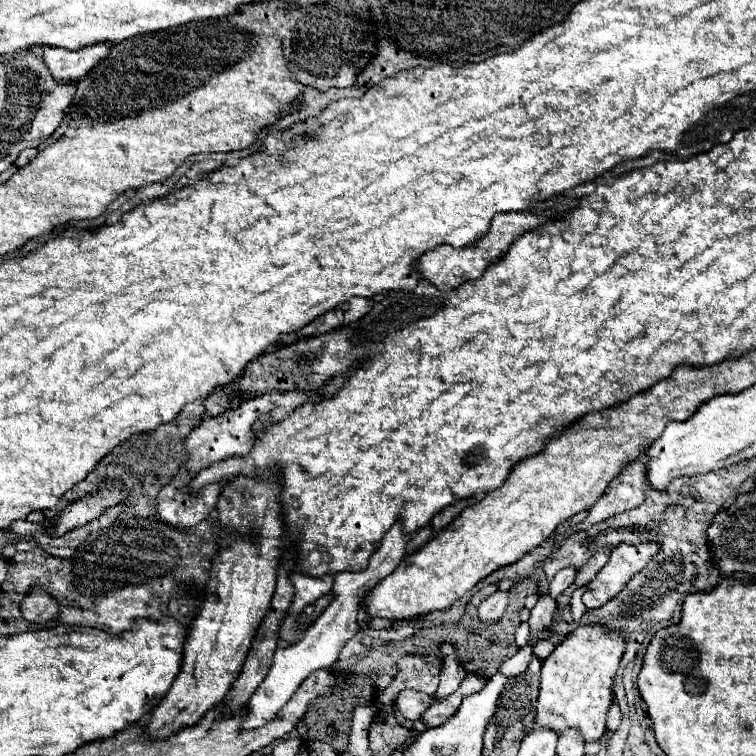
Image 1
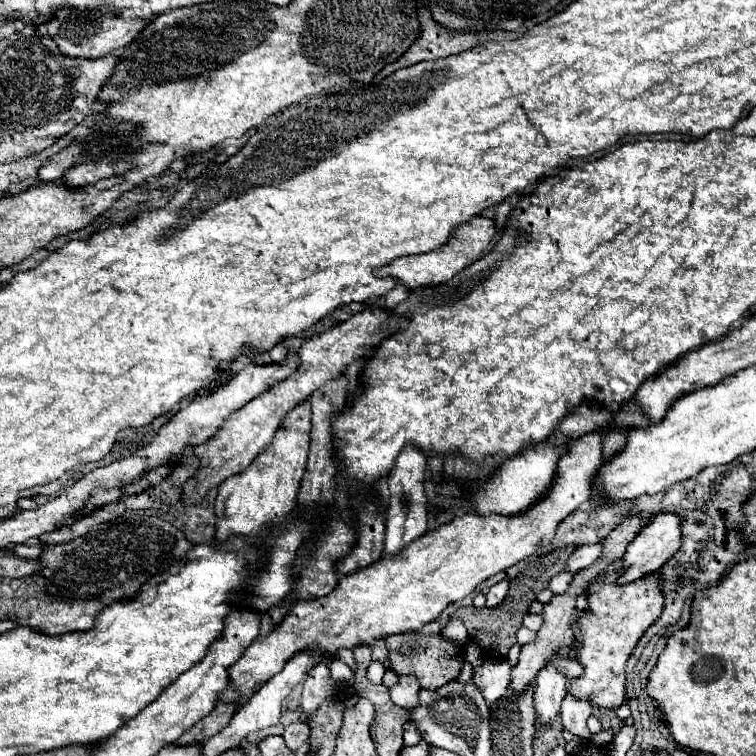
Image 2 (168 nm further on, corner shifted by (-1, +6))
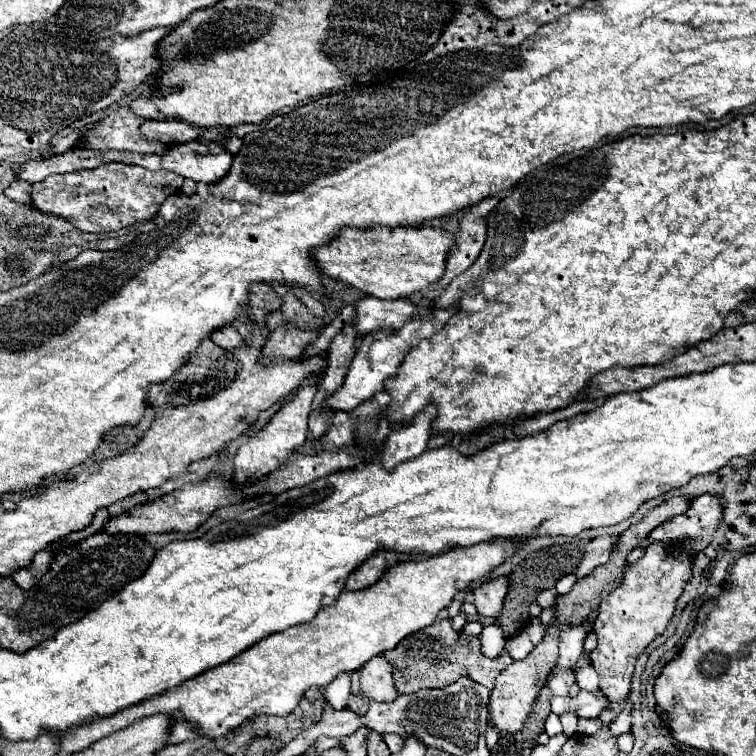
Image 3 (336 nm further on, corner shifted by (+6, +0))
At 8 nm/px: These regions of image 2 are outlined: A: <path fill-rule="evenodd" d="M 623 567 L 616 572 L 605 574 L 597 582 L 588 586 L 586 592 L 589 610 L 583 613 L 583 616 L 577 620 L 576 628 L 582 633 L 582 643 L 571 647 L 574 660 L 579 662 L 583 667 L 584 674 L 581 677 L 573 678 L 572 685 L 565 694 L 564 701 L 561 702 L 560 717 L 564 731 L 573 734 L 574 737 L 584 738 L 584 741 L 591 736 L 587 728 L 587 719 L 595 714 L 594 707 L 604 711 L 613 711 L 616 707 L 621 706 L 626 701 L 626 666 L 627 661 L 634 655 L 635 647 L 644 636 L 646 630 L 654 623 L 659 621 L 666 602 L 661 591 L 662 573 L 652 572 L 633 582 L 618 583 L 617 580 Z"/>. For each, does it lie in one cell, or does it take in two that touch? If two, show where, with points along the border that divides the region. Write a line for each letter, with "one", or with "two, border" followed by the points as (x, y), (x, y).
A: two, border (568, 693), (582, 697), (594, 706)

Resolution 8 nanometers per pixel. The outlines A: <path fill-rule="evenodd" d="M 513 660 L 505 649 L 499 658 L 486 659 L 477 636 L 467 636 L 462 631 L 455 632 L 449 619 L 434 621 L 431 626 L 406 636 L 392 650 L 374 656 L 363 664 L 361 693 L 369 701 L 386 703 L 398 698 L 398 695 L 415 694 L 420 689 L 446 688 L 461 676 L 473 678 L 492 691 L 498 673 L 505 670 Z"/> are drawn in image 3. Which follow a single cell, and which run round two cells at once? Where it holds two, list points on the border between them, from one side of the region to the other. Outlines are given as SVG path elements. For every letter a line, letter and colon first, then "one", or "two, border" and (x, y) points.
A: two, border (381, 654), (391, 665), (395, 690), (398, 694)

